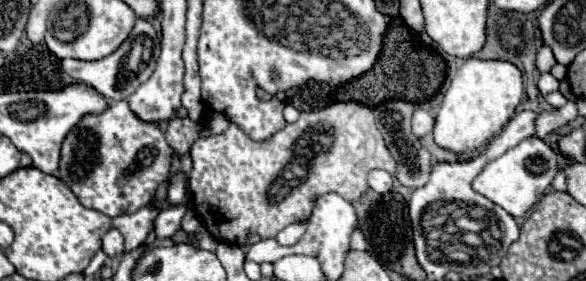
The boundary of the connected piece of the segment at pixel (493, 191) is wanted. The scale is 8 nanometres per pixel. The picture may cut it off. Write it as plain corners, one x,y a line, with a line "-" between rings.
532,136
532,138
522,140
518,146
510,148
500,158
492,160
476,176
472,186
478,194
486,196
494,204
502,206
508,214
518,218
518,216
524,216
540,200
540,196
546,194
556,172
558,172
558,152
550,144
546,144
544,140

